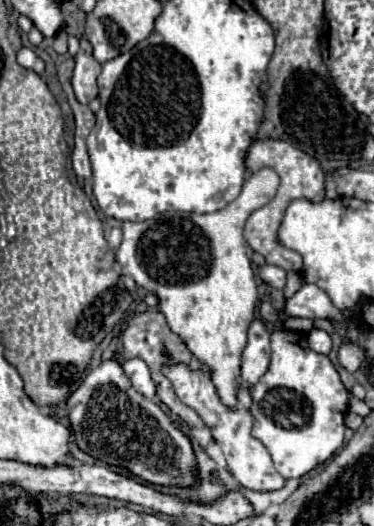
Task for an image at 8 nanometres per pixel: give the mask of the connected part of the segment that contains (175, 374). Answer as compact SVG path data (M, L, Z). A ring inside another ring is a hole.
M176 364L176 366L164 366L164 374L172 382L176 396L184 404L194 408L200 414L200 418L204 420L204 424L212 430L214 440L220 444L220 448L226 456L228 468L230 468L232 476L240 482L240 486L244 486L248 490L256 490L256 492L270 492L270 490L284 488L286 478L274 468L274 462L272 462L268 450L262 446L262 442L250 434L250 428L252 428L252 416L248 412L250 392L246 388L240 388L238 404L236 404L236 408L230 410L220 402L208 372L194 372L184 364Z

